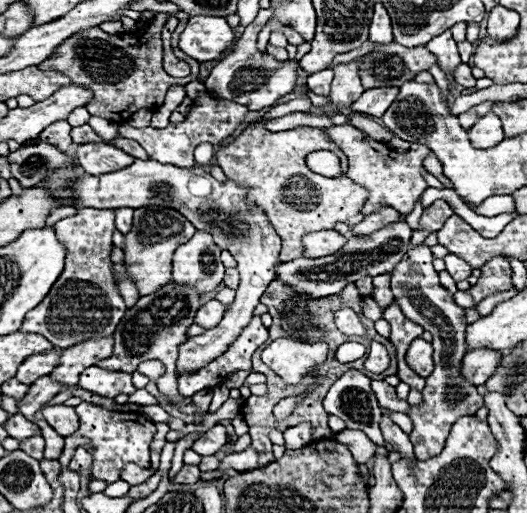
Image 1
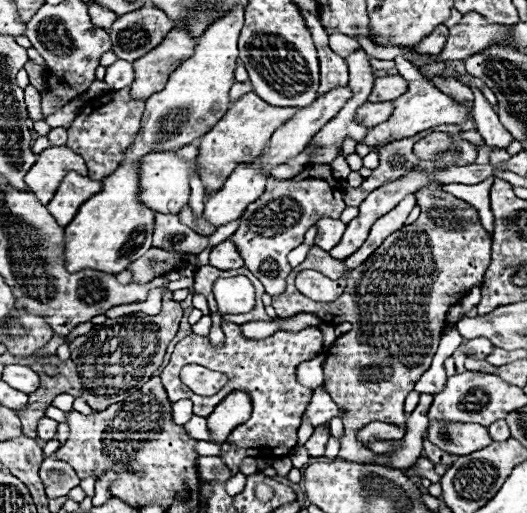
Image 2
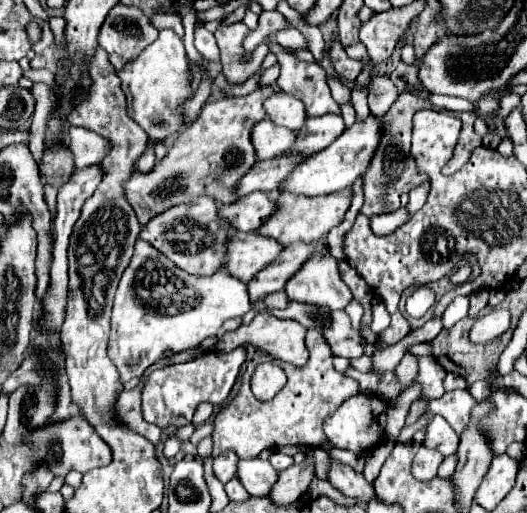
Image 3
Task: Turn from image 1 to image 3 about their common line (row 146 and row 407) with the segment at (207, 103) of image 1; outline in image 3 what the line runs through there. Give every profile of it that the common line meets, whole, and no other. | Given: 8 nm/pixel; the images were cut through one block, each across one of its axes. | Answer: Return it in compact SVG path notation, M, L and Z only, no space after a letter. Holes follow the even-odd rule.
M240 346L228 354L204 354L184 364L174 364L162 370L154 370L142 392L144 418L160 428L166 428L170 424L172 426L190 424L194 410L200 402L212 402L218 406L228 400L244 360L246 360L246 348Z

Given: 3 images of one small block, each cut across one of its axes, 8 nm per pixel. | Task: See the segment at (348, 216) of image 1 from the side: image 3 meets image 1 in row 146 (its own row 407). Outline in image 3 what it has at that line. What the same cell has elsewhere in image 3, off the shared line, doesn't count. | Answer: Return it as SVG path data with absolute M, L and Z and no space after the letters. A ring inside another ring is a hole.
M310 328L306 332L306 346L310 350L310 360L306 366L294 366L288 362L276 362L280 368L284 368L288 382L268 402L262 402L254 398L250 390L250 376L254 368L260 362L268 360L266 352L256 352L254 358L248 362L246 372L242 376L240 392L232 402L226 402L220 406L216 420L214 420L214 452L212 456L220 456L228 450L236 452L238 458L252 458L258 456L260 450L278 448L278 446L308 446L308 448L320 448L328 442L322 426L324 420L350 396L358 394L358 382L348 378L342 372L336 372L332 366L332 352L326 340L322 338L322 332L318 328Z

